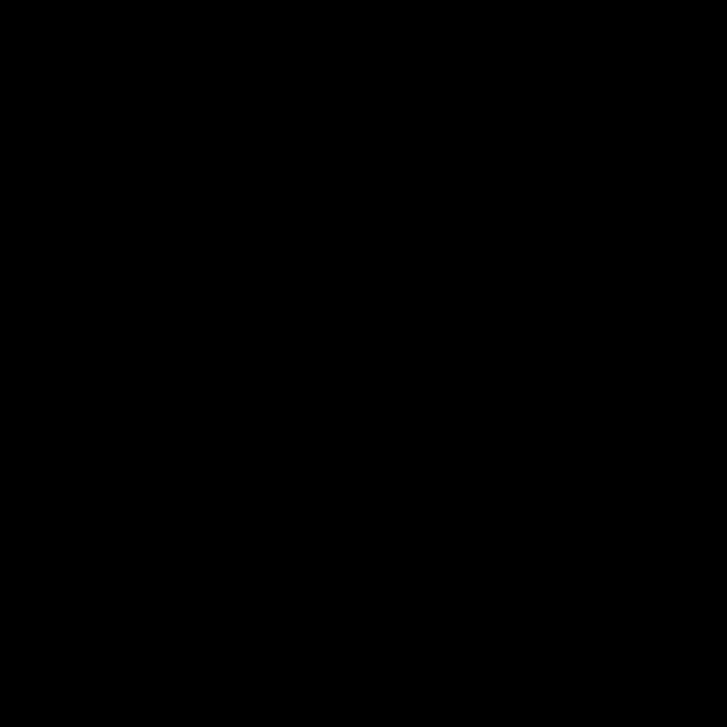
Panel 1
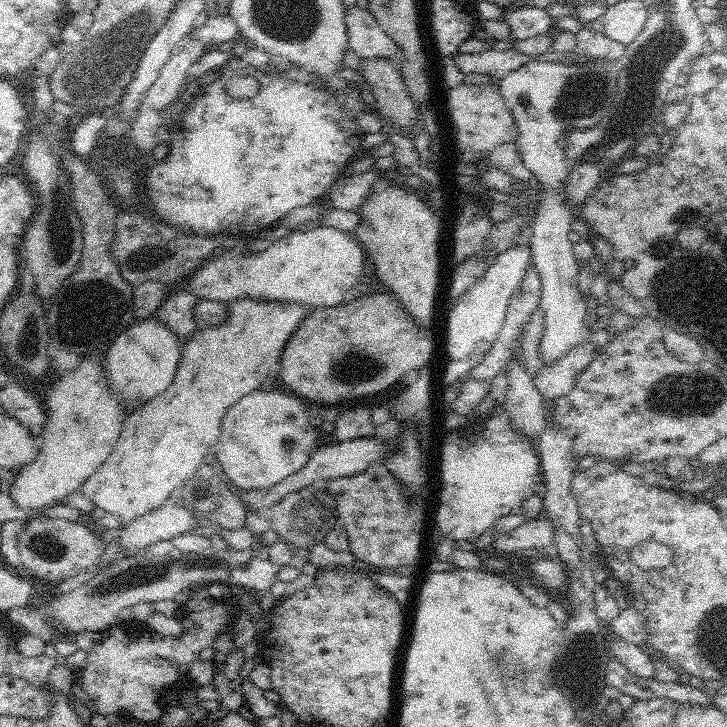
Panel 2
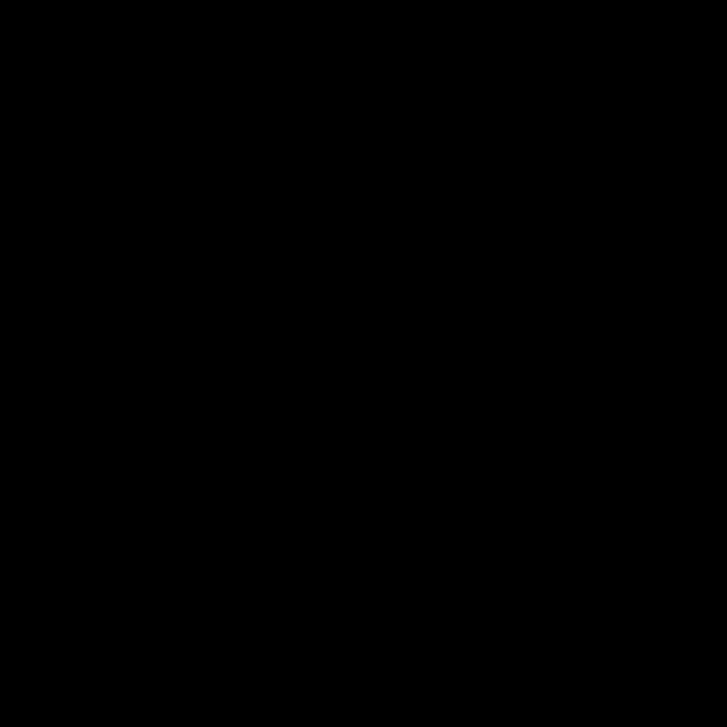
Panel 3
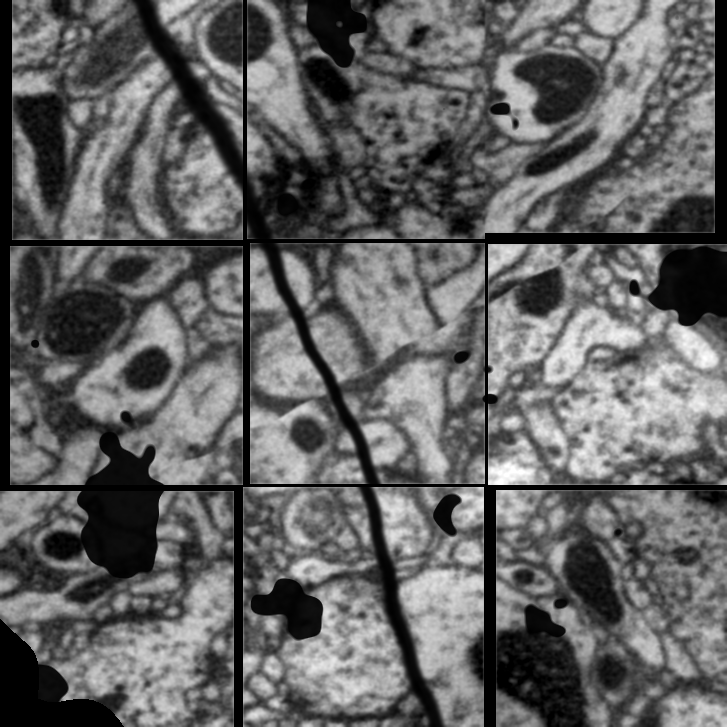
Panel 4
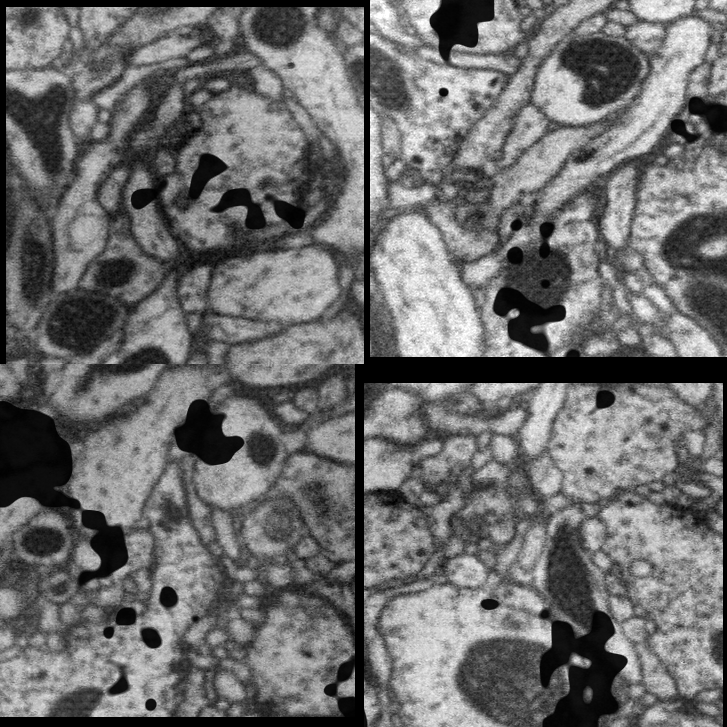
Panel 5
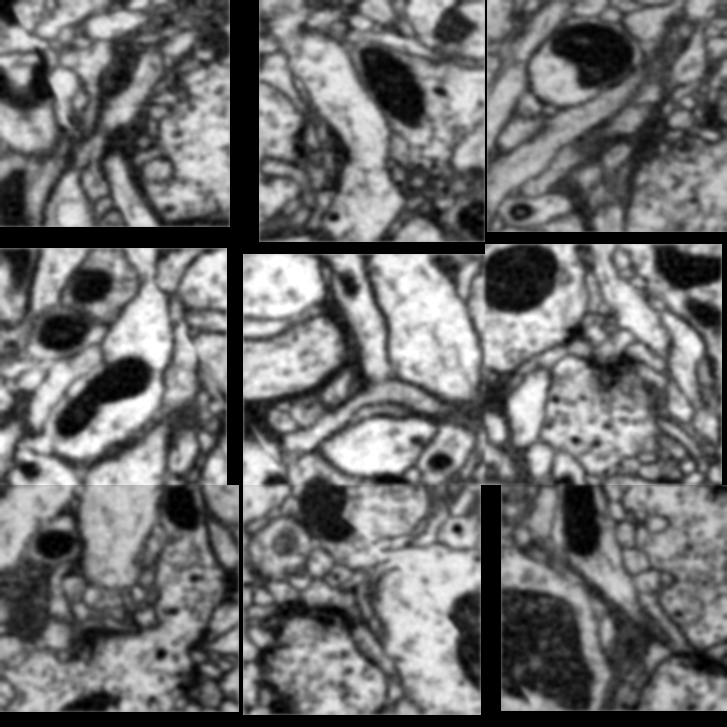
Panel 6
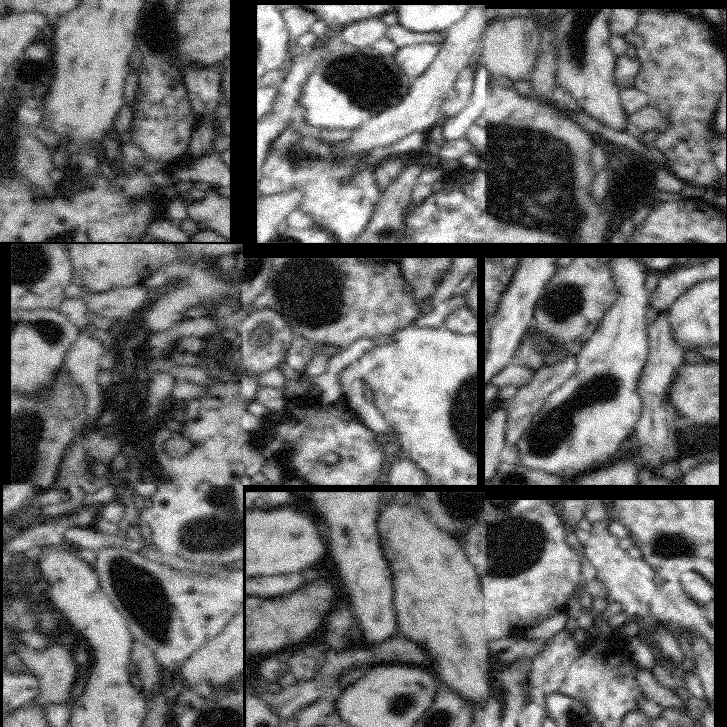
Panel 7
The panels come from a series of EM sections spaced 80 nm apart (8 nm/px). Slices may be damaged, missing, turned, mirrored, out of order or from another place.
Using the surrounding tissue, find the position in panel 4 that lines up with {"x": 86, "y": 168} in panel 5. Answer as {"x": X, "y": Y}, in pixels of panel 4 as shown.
{"x": 88, "y": 162}

